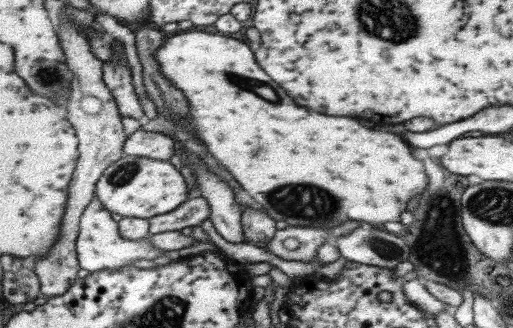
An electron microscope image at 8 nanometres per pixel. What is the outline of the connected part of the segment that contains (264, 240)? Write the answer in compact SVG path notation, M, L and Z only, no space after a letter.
M254 208L244 210L242 225L244 225L244 233L248 242L269 250L267 244L276 236L278 231L276 221L268 216L265 210L255 210Z

